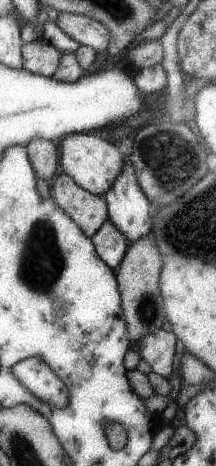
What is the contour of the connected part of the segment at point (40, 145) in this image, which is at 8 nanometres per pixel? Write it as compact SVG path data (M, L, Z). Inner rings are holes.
M34 137L28 145L28 159L36 171L36 179L50 181L58 171L58 146L56 142Z

